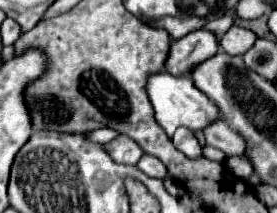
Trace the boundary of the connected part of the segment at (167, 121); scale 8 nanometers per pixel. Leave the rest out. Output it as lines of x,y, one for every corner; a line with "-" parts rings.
157,72
157,74
151,74
147,78
147,94
149,94
149,100
155,108
155,120
157,124
167,132
167,136
171,138
173,132
179,128
179,126
185,126
189,130
201,130
203,126
211,124
217,116
219,116
219,110
217,106
199,90
195,88
193,80
189,76
181,76
181,78
175,78
167,72

